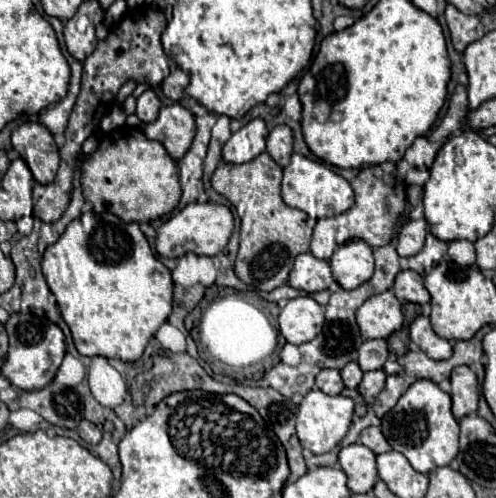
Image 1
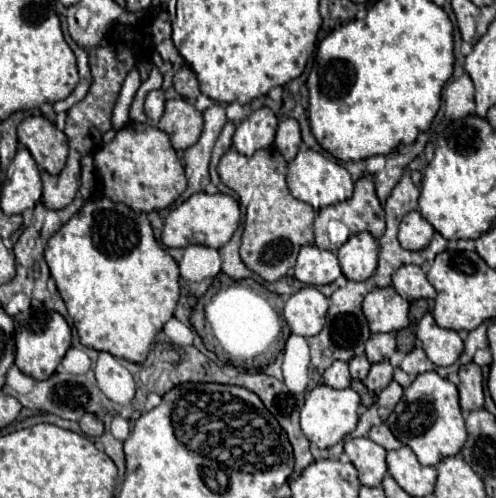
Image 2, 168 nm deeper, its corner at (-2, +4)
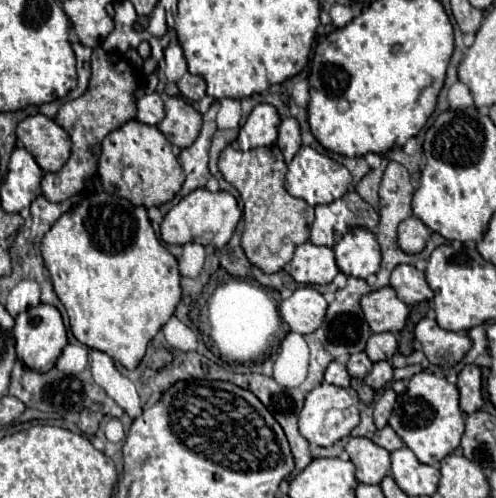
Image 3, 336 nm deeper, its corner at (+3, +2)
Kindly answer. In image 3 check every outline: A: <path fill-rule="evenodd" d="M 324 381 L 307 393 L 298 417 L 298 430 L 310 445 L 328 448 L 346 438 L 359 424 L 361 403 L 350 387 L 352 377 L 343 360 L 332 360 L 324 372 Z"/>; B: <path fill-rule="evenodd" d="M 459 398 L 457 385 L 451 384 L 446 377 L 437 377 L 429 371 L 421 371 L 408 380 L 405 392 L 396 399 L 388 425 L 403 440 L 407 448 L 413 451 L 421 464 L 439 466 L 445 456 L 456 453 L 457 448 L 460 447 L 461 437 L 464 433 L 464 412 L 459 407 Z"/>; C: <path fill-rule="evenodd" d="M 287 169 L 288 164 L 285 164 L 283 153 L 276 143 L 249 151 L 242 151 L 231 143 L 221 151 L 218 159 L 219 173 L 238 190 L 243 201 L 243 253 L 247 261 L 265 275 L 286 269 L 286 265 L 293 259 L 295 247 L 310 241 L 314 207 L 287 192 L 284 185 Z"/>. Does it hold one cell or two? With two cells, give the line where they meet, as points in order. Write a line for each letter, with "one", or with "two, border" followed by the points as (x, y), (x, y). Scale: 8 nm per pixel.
A: two, border (323, 381), (333, 385), (349, 387)
B: one
C: one

